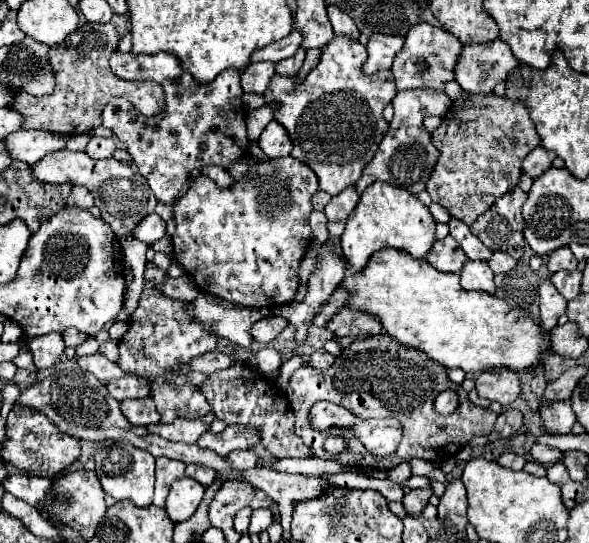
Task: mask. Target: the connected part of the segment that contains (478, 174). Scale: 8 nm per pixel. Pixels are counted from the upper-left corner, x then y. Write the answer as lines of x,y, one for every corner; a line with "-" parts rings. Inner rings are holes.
470,94
466,110
460,110
460,108
448,110
442,124
432,132
432,142
442,152
442,156
436,162
436,168
428,180
426,192
430,194
434,202
442,204
450,212
450,216
470,226
502,194
518,186
520,176
522,176
522,170
520,170
522,160
540,144
540,138
528,116
524,102
496,98
494,94

